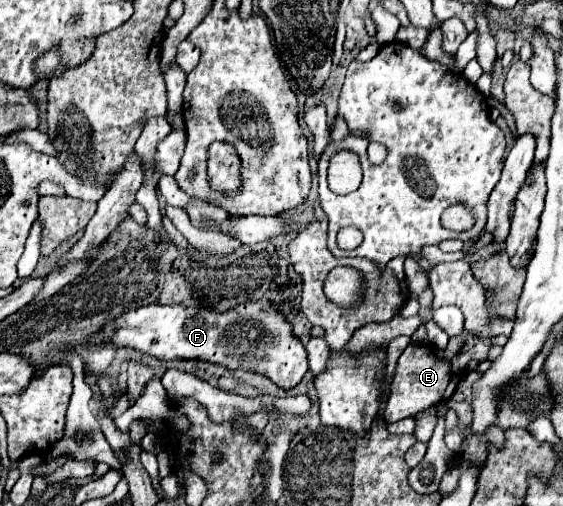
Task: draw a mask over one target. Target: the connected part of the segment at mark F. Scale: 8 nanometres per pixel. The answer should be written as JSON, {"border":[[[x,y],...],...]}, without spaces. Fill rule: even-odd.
{"border":[[[247,301],[227,313],[191,309],[183,305],[153,303],[119,315],[83,341],[83,349],[111,343],[153,355],[159,361],[203,359],[229,369],[245,369],[267,375],[283,391],[299,385],[307,369],[307,351],[291,333],[291,325],[269,301]]]}

